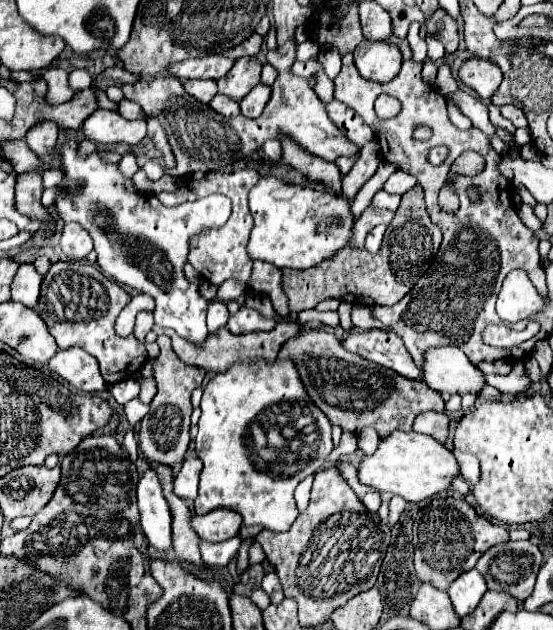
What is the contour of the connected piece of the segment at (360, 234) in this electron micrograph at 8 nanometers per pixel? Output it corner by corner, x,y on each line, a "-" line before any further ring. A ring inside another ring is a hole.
372,205
362,213
362,217
358,219
358,223
354,225
354,239
350,243
350,247
364,247
364,237
368,235
370,229
374,229
378,223
388,225
392,221
394,213
388,209
374,209

